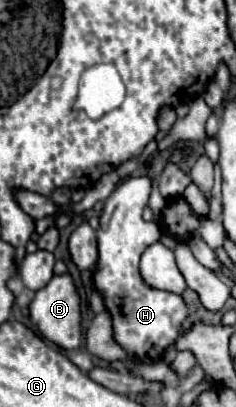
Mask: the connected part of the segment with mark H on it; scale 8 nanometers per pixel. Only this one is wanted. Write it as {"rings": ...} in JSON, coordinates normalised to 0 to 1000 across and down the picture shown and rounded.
{"rings":[[[551,432],[441,491],[424,560],[407,565],[424,634],[398,693],[441,727],[458,767],[475,771],[492,840],[559,885],[593,889],[669,889],[695,860],[771,821],[771,791],[797,781],[788,747],[754,722],[619,703],[585,668],[602,619],[678,590],[669,550],[610,545],[602,536],[636,467],[636,432]]]}

